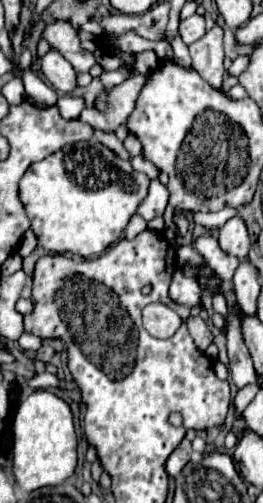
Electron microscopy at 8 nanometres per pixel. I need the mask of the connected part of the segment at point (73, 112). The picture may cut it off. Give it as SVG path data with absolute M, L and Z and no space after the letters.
M63 96L57 100L61 116L63 118L77 118L81 114L81 110L85 108L85 100L81 96Z

